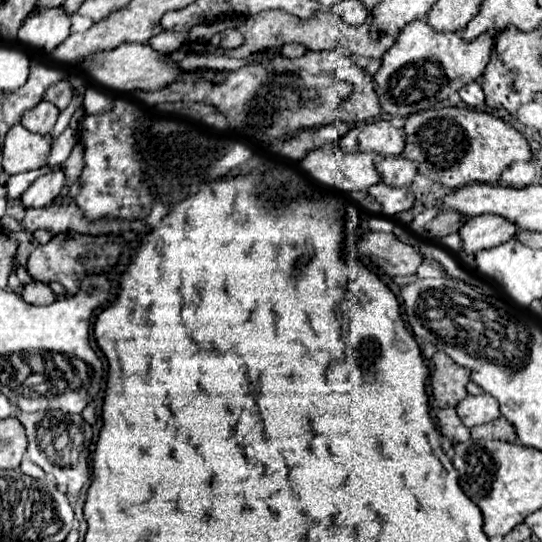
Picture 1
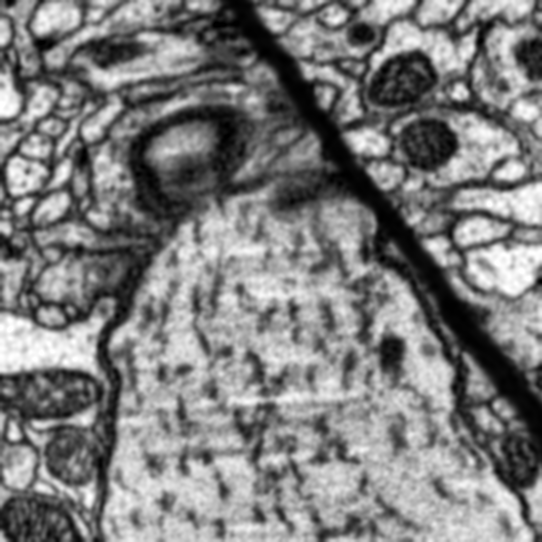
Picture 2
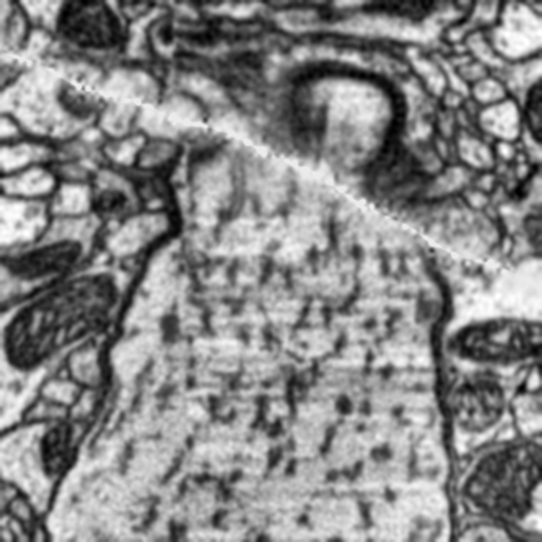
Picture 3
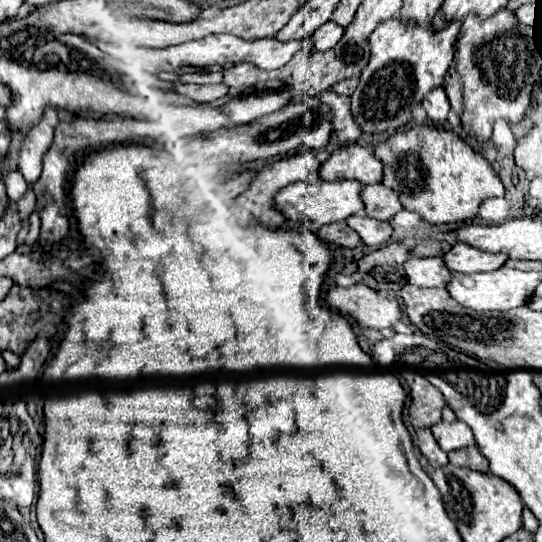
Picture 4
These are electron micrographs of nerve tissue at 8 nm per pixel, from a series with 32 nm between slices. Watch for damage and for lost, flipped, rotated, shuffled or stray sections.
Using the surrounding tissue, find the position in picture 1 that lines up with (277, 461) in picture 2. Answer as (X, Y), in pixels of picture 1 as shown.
(264, 449)

